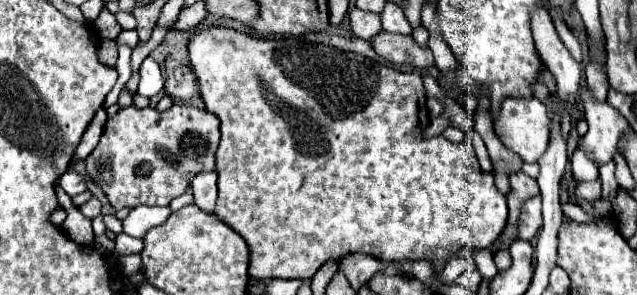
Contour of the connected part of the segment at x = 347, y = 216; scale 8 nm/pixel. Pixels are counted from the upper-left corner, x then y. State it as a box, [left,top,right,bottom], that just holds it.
[190,27,508,279]

